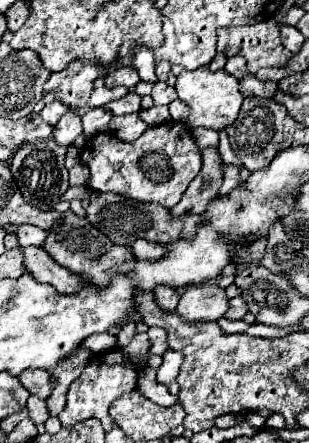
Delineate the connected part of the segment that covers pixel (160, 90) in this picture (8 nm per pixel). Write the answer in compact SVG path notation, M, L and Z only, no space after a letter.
M158 81L154 85L154 89L152 89L150 95L154 99L154 105L168 105L168 103L172 103L178 97L176 91L174 91L174 87L170 87L170 85L162 83L162 81Z

